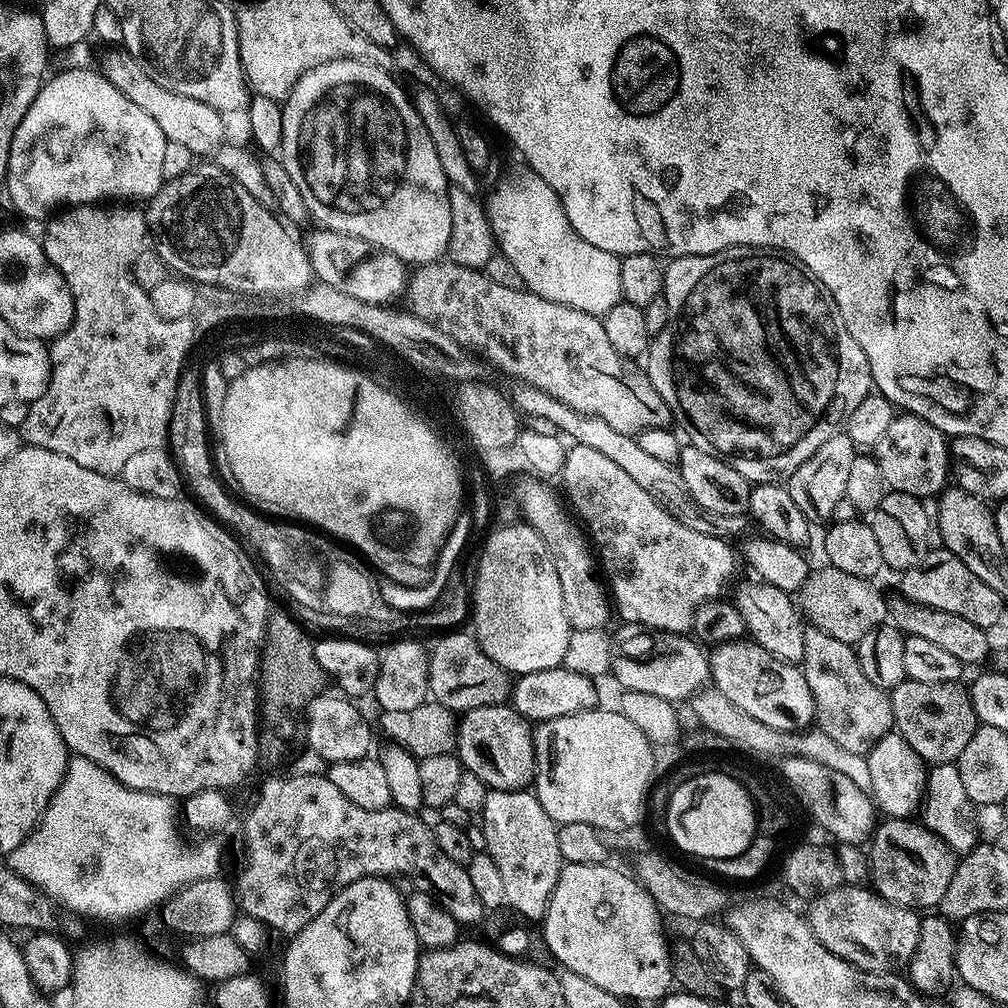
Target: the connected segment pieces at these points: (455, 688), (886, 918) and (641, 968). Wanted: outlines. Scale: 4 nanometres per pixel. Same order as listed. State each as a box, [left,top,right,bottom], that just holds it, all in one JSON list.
[[428,630,514,714],[806,886,921,973],[542,863,674,1002]]

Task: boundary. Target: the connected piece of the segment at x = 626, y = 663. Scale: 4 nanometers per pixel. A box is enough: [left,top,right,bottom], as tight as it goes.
[610,632,709,702]

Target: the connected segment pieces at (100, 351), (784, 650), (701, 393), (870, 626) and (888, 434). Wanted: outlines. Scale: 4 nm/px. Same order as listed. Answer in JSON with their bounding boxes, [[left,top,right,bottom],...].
[[18,206,193,477],[734,578,806,665],[646,248,873,485],[798,566,886,646],[874,414,950,497]]

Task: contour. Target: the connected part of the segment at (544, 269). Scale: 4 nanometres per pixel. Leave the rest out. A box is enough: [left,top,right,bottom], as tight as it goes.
[486,166,622,318]

